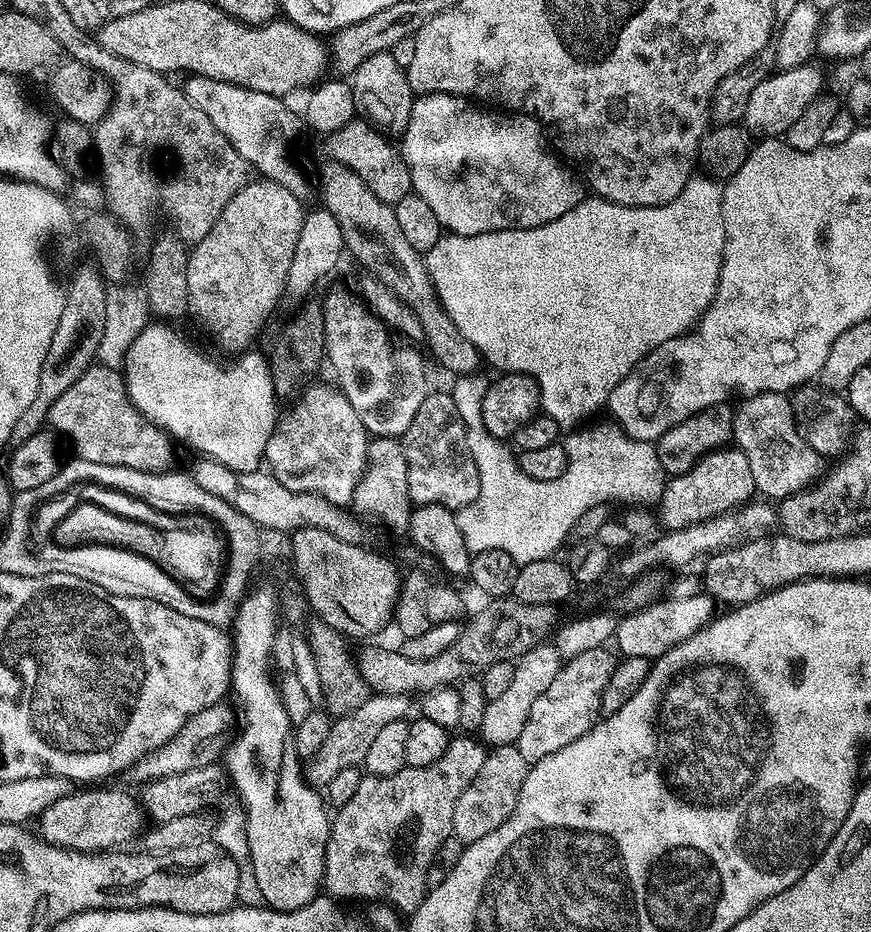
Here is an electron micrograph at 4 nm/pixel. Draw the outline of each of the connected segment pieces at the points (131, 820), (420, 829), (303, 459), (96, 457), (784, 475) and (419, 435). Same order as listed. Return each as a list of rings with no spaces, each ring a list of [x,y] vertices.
[[[88,786],[85,792],[73,790],[62,798],[58,798],[52,806],[38,817],[40,823],[39,839],[55,848],[68,848],[73,854],[98,851],[101,854],[109,850],[128,846],[132,839],[139,837],[140,816],[142,808],[137,797],[120,788],[104,788],[108,786]]]
[[[358,788],[351,796],[350,802],[346,802],[346,806],[335,809],[334,815],[331,817],[326,858],[324,859],[323,891],[340,902],[345,902],[344,900],[372,900],[371,902],[386,904],[389,908],[396,909],[400,914],[414,913],[428,894],[430,887],[428,871],[434,867],[434,861],[439,857],[442,842],[450,835],[452,835],[452,829],[448,826],[448,816],[408,816],[408,796],[404,796],[404,788]]]
[[[335,387],[314,388],[305,396],[304,404],[277,423],[270,442],[266,442],[264,460],[286,490],[308,492],[330,504],[348,506],[368,469],[369,443],[366,426],[348,399]]]
[[[93,366],[85,370],[82,378],[78,378],[78,382],[74,382],[74,386],[70,386],[70,390],[66,390],[66,394],[62,394],[54,406],[50,406],[47,423],[53,433],[61,437],[64,435],[72,443],[76,447],[75,455],[86,462],[98,462],[102,466],[130,466],[130,470],[147,472],[162,472],[171,465],[168,463],[172,460],[173,441],[168,433],[149,423],[133,406],[123,375],[117,369],[115,372],[112,368]]]
[[[763,392],[739,403],[732,414],[732,440],[750,462],[757,493],[769,501],[779,502],[809,487],[821,475],[822,457],[798,434],[791,399],[783,392]]]
[[[429,391],[418,414],[414,414],[414,422],[410,422],[404,432],[402,443],[413,505],[437,504],[459,510],[478,498],[480,466],[470,454],[470,446],[466,442],[466,425],[458,415],[454,398],[447,391]]]

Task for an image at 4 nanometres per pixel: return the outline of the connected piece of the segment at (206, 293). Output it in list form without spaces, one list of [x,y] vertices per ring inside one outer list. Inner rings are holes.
[[[253,179],[234,194],[214,222],[214,230],[191,245],[186,266],[188,306],[222,347],[233,352],[247,349],[280,296],[285,295],[290,262],[306,215],[300,199],[278,182]]]

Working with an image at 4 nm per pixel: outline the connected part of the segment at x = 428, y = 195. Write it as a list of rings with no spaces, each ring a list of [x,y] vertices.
[[[435,92],[413,99],[410,122],[402,140],[402,155],[410,170],[413,193],[429,203],[441,229],[454,236],[537,228],[562,218],[566,210],[574,210],[586,195],[585,185],[564,169],[565,161],[550,147],[544,125],[532,116],[485,110],[471,99]]]

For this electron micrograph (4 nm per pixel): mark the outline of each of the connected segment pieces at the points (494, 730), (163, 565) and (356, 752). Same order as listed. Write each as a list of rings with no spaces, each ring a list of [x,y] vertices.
[[[552,642],[535,644],[531,650],[519,657],[515,661],[514,678],[510,681],[509,688],[499,698],[488,701],[486,718],[482,718],[479,735],[492,746],[515,744],[522,729],[526,727],[526,718],[530,718],[534,701],[538,699],[538,694],[543,694],[550,687],[550,682],[554,682],[561,663],[561,652]]]
[[[98,502],[92,504],[80,504],[72,508],[56,524],[52,536],[57,548],[81,548],[84,544],[101,544],[106,547],[121,548],[124,551],[132,551],[149,559],[157,566],[168,573],[168,565],[164,553],[165,533],[160,532],[152,525],[144,521],[131,520],[128,517],[120,517],[103,509]]]
[[[386,692],[372,694],[369,695],[366,702],[362,702],[362,706],[358,706],[358,710],[348,712],[344,716],[335,717],[330,726],[330,735],[326,738],[322,750],[307,761],[306,779],[308,783],[313,786],[326,786],[330,782],[330,778],[335,778],[341,770],[360,768],[376,735],[388,723],[405,719],[409,715],[407,713],[408,700],[409,697],[404,694],[398,695]]]

